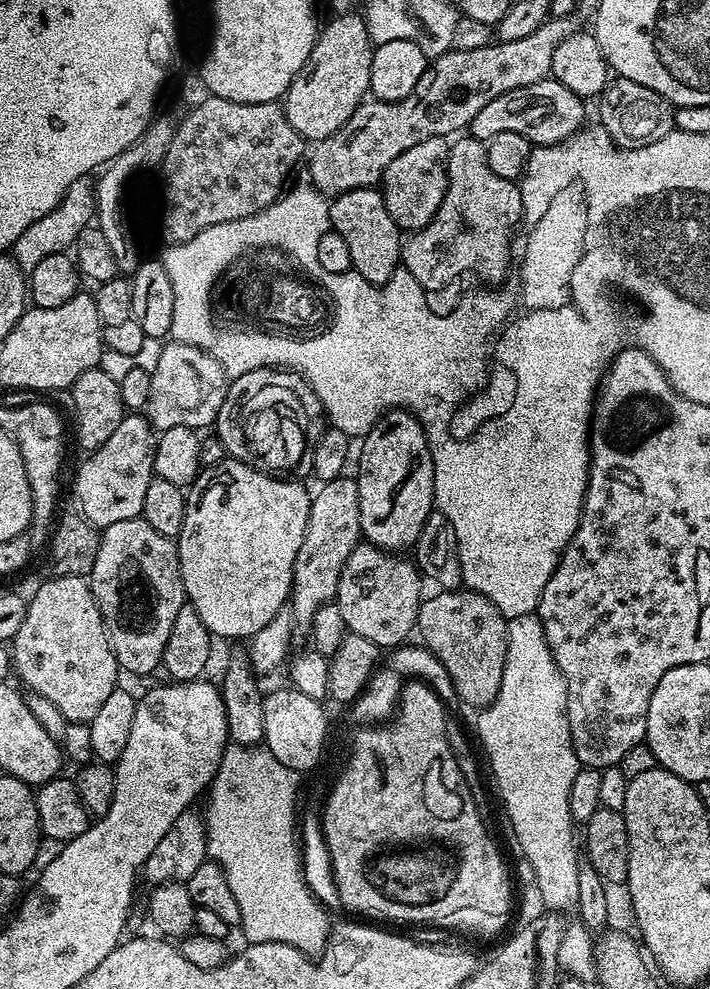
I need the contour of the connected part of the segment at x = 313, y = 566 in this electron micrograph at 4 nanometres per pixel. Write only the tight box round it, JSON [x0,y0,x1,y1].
[291,476,362,600]

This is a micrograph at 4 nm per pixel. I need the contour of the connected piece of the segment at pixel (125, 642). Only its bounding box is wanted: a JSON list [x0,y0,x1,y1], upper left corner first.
[90,518,186,676]

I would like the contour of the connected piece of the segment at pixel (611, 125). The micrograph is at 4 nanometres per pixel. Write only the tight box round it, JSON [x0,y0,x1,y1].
[597,77,675,149]

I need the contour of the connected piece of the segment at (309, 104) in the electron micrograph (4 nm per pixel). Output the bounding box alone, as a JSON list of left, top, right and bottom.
[282,14,374,142]

